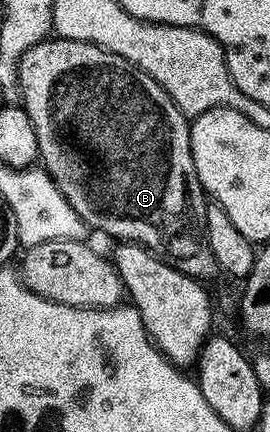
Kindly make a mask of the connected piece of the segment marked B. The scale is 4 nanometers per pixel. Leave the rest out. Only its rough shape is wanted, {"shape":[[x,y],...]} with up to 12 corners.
{"shape":[[66,37],[21,57],[40,164],[88,228],[203,249],[190,118]]}

